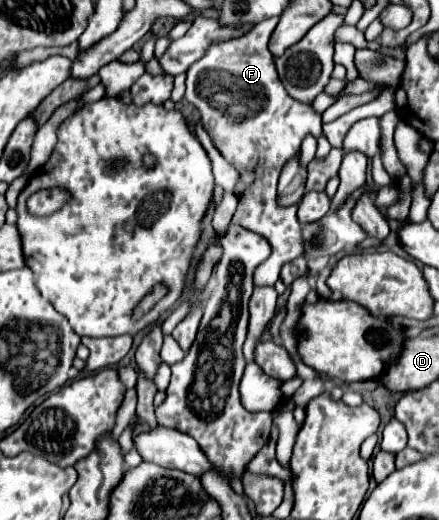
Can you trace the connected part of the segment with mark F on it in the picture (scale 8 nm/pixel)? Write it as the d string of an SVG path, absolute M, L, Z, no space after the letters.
M268 18L254 26L250 36L214 44L202 60L190 66L186 78L186 100L200 110L204 130L210 134L218 152L238 170L234 194L238 208L232 224L258 232L270 240L272 254L254 272L254 284L272 284L280 278L280 268L302 254L302 226L298 222L298 205L278 208L276 184L282 164L298 152L306 134L322 134L322 116L288 96L278 80L274 56L268 50L270 34L278 20Z

